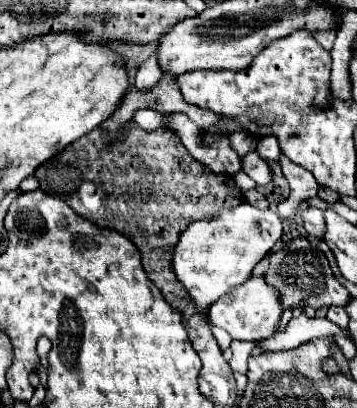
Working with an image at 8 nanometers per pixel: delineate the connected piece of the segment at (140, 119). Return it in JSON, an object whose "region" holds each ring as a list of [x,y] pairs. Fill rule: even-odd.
{"region":[[[136,110],[133,120],[144,130],[154,130],[154,128],[160,128],[160,126],[168,126],[168,120],[160,112],[154,112],[154,110]]]}

